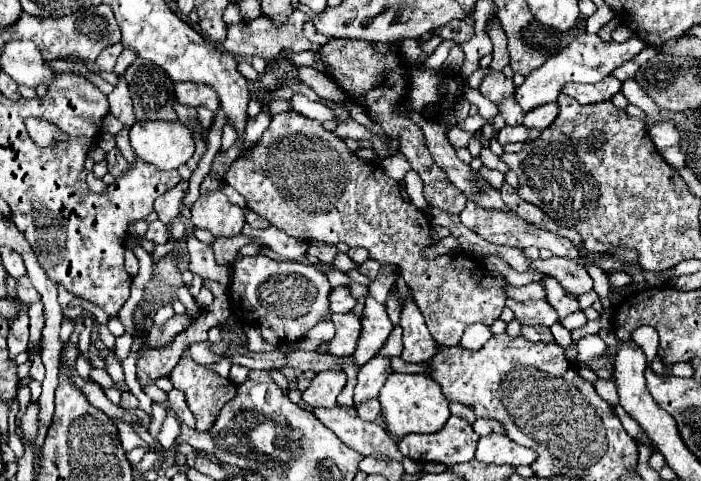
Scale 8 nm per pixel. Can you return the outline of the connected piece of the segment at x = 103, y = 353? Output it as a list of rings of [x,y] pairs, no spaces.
[[[92,317],[92,343],[94,343],[94,347],[98,349],[98,355],[102,357],[104,369],[108,371],[108,375],[114,379],[114,383],[118,385],[120,391],[126,391],[128,387],[126,387],[126,383],[124,383],[122,361],[116,357],[116,353],[114,353],[112,349],[108,349],[108,347],[102,343],[102,339],[100,339],[100,335],[98,335],[98,327],[100,327],[100,325],[98,325],[96,317]]]

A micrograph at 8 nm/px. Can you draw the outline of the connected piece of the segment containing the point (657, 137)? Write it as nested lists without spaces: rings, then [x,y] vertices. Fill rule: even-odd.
[[[658,123],[650,129],[650,139],[654,141],[656,149],[662,151],[664,147],[680,147],[680,131],[674,123]]]

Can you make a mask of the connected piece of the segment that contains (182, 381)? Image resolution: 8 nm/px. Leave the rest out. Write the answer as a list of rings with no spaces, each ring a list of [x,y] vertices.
[[[184,349],[182,359],[180,359],[178,365],[174,367],[174,371],[170,373],[170,381],[172,381],[172,385],[174,385],[176,389],[180,389],[180,391],[186,395],[188,407],[190,407],[190,411],[192,411],[194,417],[196,417],[196,429],[198,429],[198,431],[208,431],[210,425],[214,423],[218,411],[222,409],[222,405],[228,403],[228,401],[232,401],[234,395],[236,395],[236,387],[234,387],[234,383],[232,383],[230,379],[228,379],[228,389],[226,389],[226,387],[224,387],[226,379],[222,379],[216,371],[198,365],[198,363],[190,357],[190,351],[188,351],[188,349]]]

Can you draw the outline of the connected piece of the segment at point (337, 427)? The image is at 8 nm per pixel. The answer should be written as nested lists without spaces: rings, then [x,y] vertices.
[[[332,407],[332,409],[314,409],[312,411],[328,429],[332,429],[344,445],[358,451],[362,457],[368,455],[386,455],[388,459],[402,461],[398,443],[388,435],[378,423],[362,421],[354,407]]]

